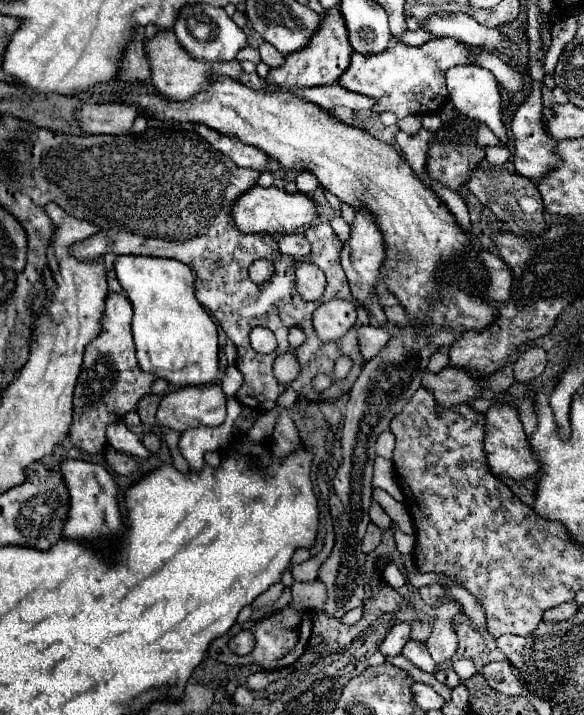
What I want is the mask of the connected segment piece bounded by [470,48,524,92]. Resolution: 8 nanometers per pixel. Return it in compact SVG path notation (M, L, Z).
M470 48L470 52L476 56L476 64L490 70L504 90L508 90L508 92L524 90L524 78L520 76L520 72L516 72L512 66L508 66L496 52L490 54L482 48Z

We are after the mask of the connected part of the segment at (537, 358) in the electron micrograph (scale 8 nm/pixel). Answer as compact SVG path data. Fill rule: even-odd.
M528 348L514 364L514 378L520 384L526 384L538 378L546 368L546 352L542 348ZM540 364L540 368L536 368Z

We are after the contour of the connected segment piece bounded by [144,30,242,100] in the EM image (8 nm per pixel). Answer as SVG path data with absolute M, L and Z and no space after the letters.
M160 30L156 36L148 38L144 42L144 50L150 64L152 82L158 88L158 92L170 100L188 100L196 92L208 88L208 84L214 80L214 76L228 76L236 80L242 72L238 60L232 62L220 62L220 64L208 64L204 60L196 60L192 54L188 54L176 40L176 34L172 30Z

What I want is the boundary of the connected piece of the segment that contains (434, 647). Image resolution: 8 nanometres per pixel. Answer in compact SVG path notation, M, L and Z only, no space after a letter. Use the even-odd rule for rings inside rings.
M444 600L436 608L436 618L434 618L434 632L428 638L426 646L430 656L434 658L436 666L442 666L452 660L458 648L458 638L452 628L452 618L458 612L458 604L454 600Z

